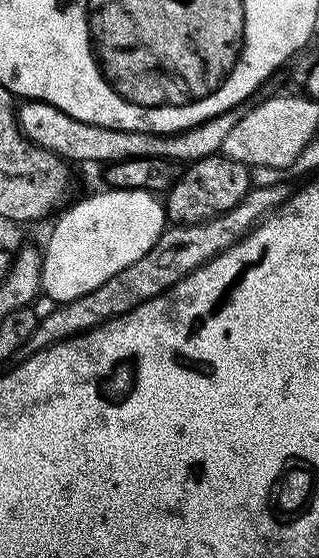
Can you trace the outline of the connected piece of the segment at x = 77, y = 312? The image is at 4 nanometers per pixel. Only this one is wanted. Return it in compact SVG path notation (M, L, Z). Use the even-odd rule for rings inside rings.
M275 182L276 184L264 184L249 188L246 195L242 198L242 202L238 202L238 206L234 206L230 210L226 210L222 214L218 214L214 218L210 218L206 222L198 222L197 224L177 224L175 226L165 227L164 232L154 242L154 246L142 254L142 258L138 258L136 262L130 263L124 270L120 270L118 274L114 274L108 281L103 282L102 286L98 286L96 290L92 290L88 294L74 298L68 303L57 303L53 312L48 312L39 317L36 321L36 329L34 334L30 334L30 338L26 342L23 350L25 357L32 356L35 352L41 352L43 348L49 348L50 345L58 343L60 340L69 340L71 336L79 336L82 332L89 332L90 329L96 328L100 324L105 324L107 320L113 320L116 316L126 314L130 310L134 310L138 306L142 306L142 302L150 302L150 298L158 298L158 294L162 294L166 290L170 290L178 282L182 282L182 278L186 278L194 270L198 270L206 262L210 262L218 254L222 254L230 246L234 246L248 232L251 232L264 217L281 208L284 203L292 197L294 191L293 185L288 182Z

